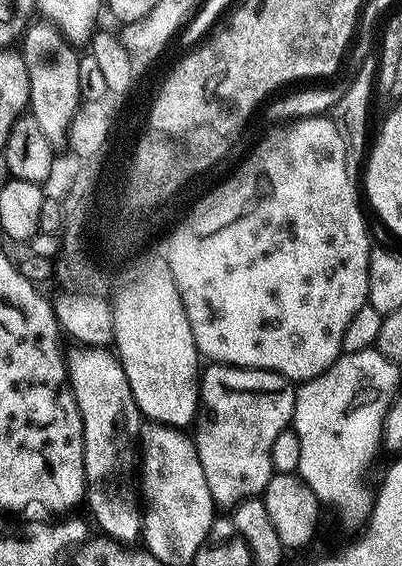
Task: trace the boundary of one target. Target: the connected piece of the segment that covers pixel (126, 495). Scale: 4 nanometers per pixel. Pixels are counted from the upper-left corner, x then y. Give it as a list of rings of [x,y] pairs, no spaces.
[[[100,349],[78,350],[67,356],[68,382],[72,385],[84,430],[86,504],[107,538],[121,545],[132,545],[135,539],[137,542],[141,538],[144,529],[142,495],[131,479],[138,471],[142,416],[119,358]]]

